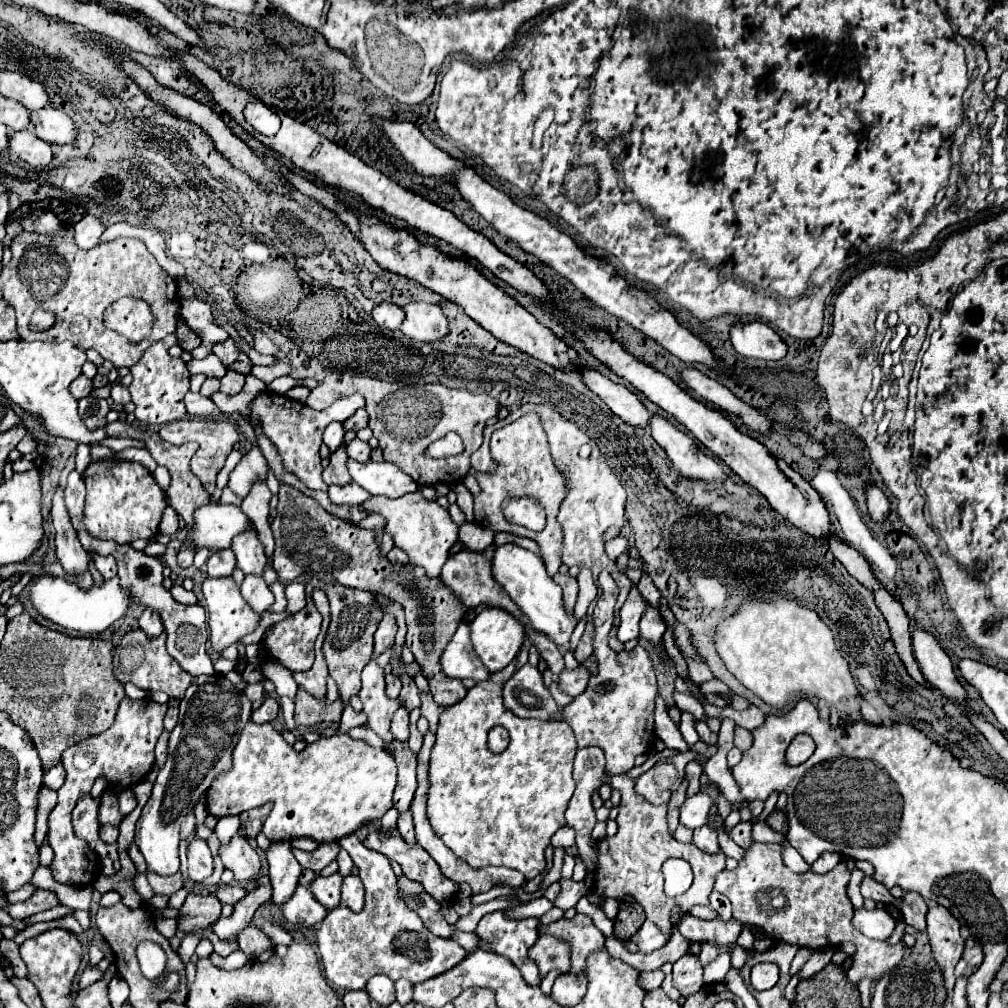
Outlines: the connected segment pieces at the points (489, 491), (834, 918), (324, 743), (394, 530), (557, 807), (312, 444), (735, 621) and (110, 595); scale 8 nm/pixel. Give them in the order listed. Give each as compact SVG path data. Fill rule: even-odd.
M528 412L518 420L494 430L490 438L490 452L492 458L498 462L498 468L492 474L476 474L476 480L482 488L482 494L474 498L476 522L480 526L488 526L498 532L512 532L536 540L542 548L542 560L546 564L546 570L550 576L554 576L562 564L560 556L564 546L564 532L560 530L556 516L560 502L566 494L566 482L550 458L548 440L540 416L536 412ZM504 498L536 498L546 510L546 528L542 532L534 532L534 530L524 530L524 526L512 526L512 522L508 522L504 514L500 514L500 504L504 502Z
M754 842L744 858L734 870L722 870L716 876L714 890L720 890L732 902L732 918L740 924L752 924L764 928L774 940L804 946L804 948L824 948L824 946L842 946L846 942L856 946L846 978L852 984L858 984L862 978L876 982L884 972L894 970L906 956L908 946L904 942L888 944L880 940L868 940L852 926L854 908L846 896L846 884L850 874L846 864L838 864L826 874L794 874L786 868L782 860L780 844L760 844Z
M248 722L238 738L238 744L232 752L232 768L214 778L206 794L206 808L212 816L234 816L250 808L258 808L266 802L273 802L274 812L268 816L262 833L271 841L294 840L294 838L312 838L316 842L336 842L346 834L358 832L364 826L380 820L392 808L392 792L396 788L396 762L382 750L372 748L362 740L354 740L348 734L334 734L320 738L314 744L308 744L304 752L298 752L286 744L282 734L274 730L272 722L256 724Z
M412 492L396 500L384 498L384 496L372 496L362 506L368 514L384 516L386 524L382 532L390 534L394 538L394 546L402 548L410 556L412 566L424 568L430 578L436 578L440 574L444 562L450 556L450 548L458 540L458 526L450 520L450 514L440 504L428 502L418 492Z
M524 644L508 668L494 672L488 682L476 684L468 690L464 700L442 712L430 758L428 818L444 844L472 868L504 866L520 870L532 880L546 868L544 850L548 848L552 834L566 824L564 810L574 792L572 760L576 754L576 740L566 722L524 720L504 708L500 686L528 662L528 648L530 646ZM494 726L503 726L510 732L510 746L500 754L492 754L486 748L486 734Z
M262 392L258 394L250 404L248 404L248 412L250 412L250 424L260 426L262 434L270 438L270 442L276 446L282 464L288 472L292 472L294 476L298 476L308 488L312 490L328 490L326 482L322 480L322 466L320 466L320 446L322 446L322 432L326 430L326 426L330 422L336 420L344 420L350 418L358 408L364 408L364 398L360 394L352 394L346 398L336 400L330 408L326 408L324 412L316 412L310 406L290 400L286 396L280 394L270 394L270 392Z
M748 600L744 602L738 612L724 620L716 628L716 648L720 658L724 660L726 668L758 698L762 698L768 706L784 710L794 700L804 694L814 694L818 700L824 700L828 708L838 712L840 724L850 724L862 720L860 712L860 692L852 678L848 662L842 658L834 644L832 630L818 618L814 610L798 606L794 600L778 600L778 602L760 602Z
M42 576L36 582L30 582L30 600L34 608L68 630L78 630L84 636L96 636L112 626L120 616L126 614L126 608L132 604L130 594L120 588L118 578L106 580L104 584L94 584L88 592L80 590L76 584L68 584L64 578Z

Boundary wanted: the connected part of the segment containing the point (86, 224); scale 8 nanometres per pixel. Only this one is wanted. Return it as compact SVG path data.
M84 216L80 222L74 224L74 242L80 248L94 248L104 232L104 226L94 216Z

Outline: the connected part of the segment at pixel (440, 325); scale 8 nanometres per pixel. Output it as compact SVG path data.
M412 302L404 308L406 320L400 326L402 334L416 342L436 342L448 336L448 318L440 310L438 304Z

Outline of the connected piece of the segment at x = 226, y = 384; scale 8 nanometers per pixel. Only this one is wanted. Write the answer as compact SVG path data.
M228 370L226 376L220 378L222 386L220 386L220 392L224 394L238 394L242 390L242 384L244 384L244 376L240 372L234 372L234 370Z

